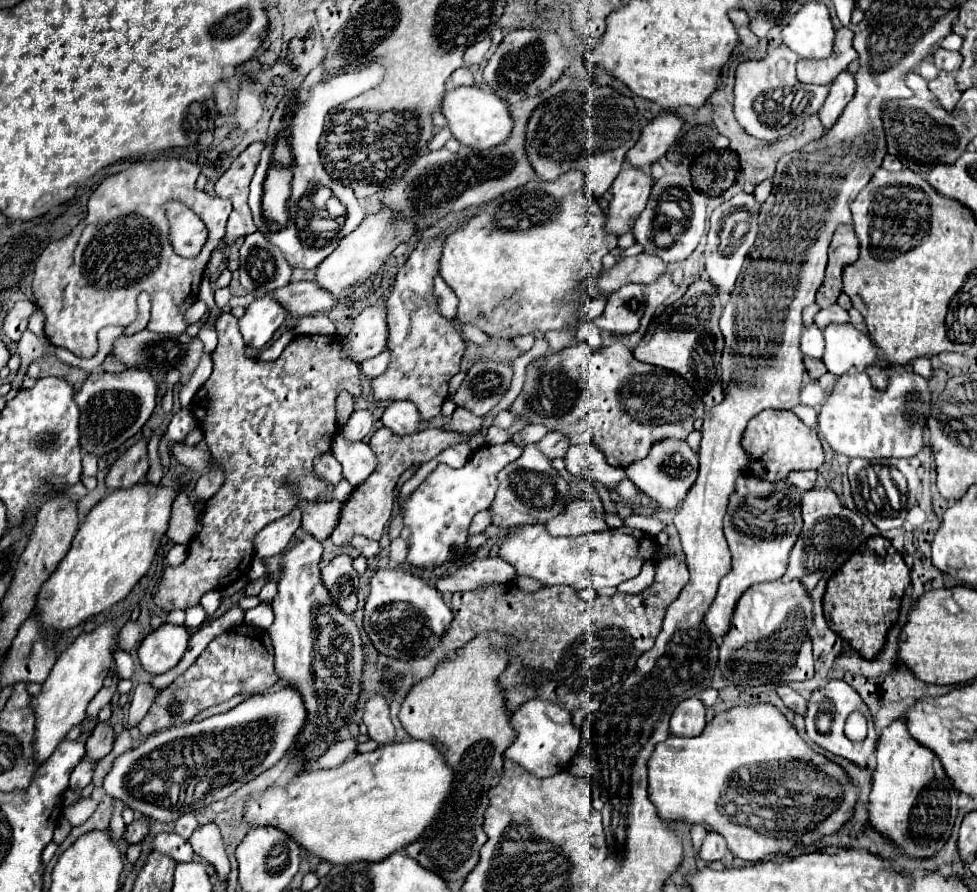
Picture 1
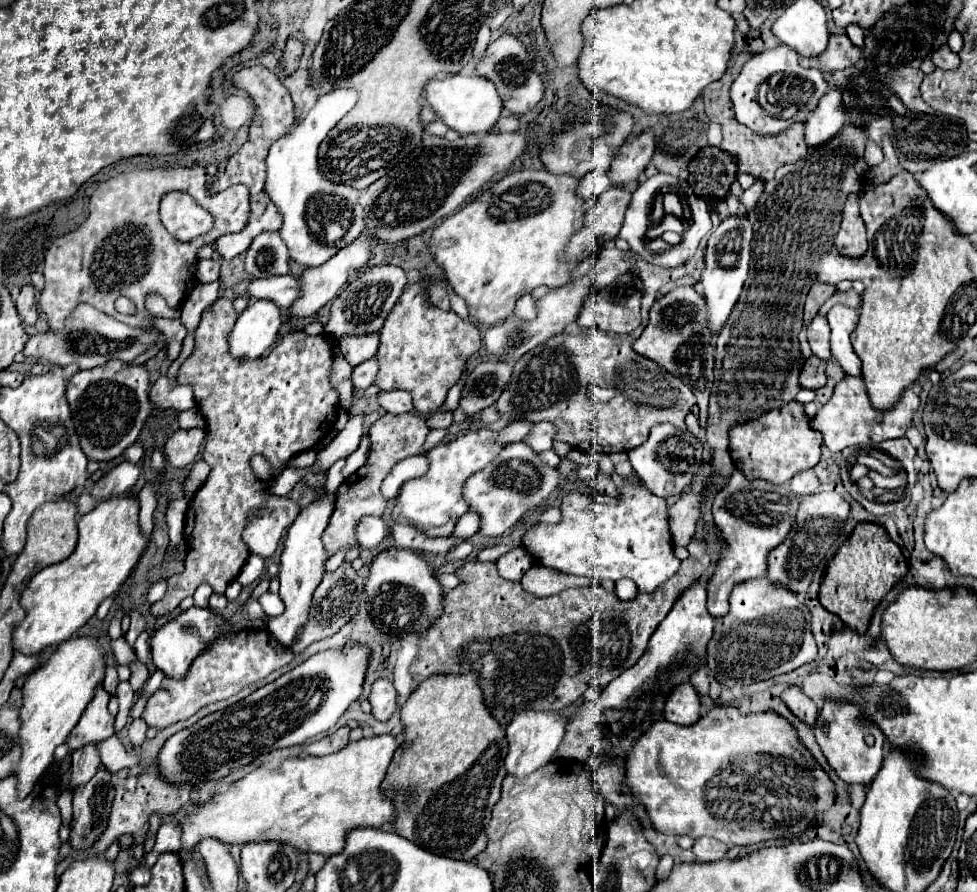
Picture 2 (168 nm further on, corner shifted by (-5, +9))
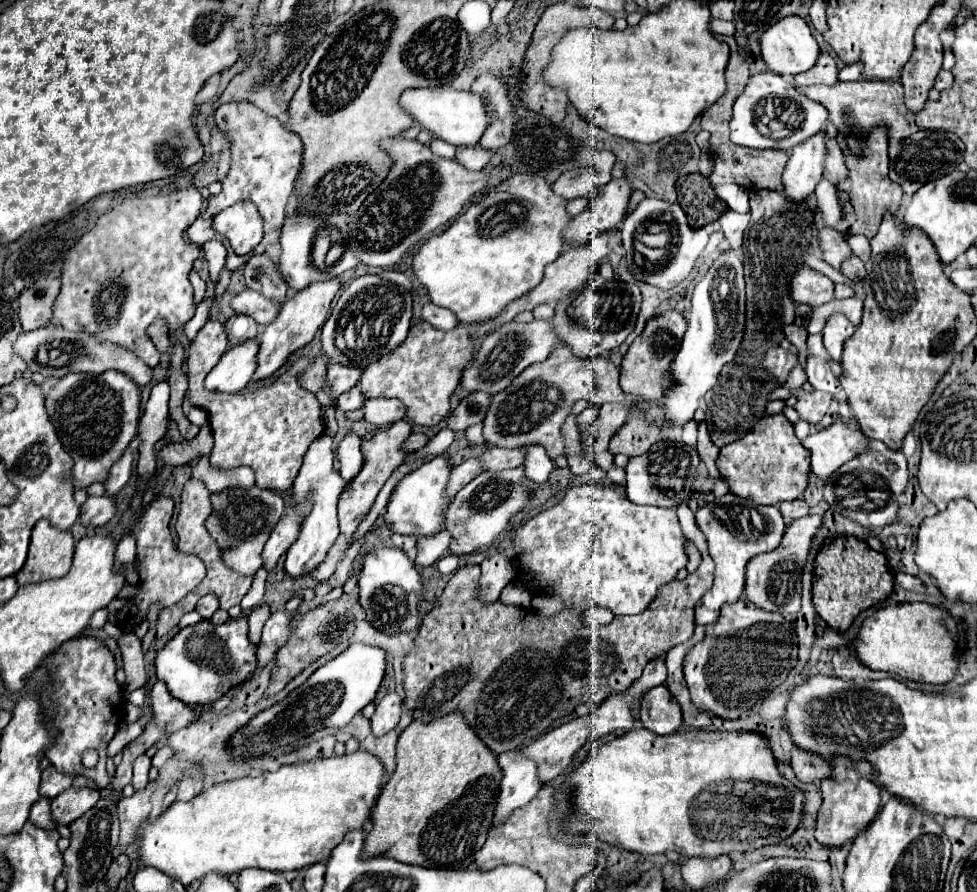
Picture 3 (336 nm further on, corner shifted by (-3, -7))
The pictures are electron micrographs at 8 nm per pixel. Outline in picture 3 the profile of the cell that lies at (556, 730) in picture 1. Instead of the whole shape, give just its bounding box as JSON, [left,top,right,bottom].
[495,748,543,824]

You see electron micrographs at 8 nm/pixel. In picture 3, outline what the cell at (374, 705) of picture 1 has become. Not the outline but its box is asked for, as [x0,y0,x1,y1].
[371,692,401,736]

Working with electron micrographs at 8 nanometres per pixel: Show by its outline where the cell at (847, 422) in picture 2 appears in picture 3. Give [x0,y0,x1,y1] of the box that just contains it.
[801,418,869,478]

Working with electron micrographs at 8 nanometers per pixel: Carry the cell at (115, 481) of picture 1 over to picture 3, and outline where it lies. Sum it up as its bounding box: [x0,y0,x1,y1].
[79,496,117,528]

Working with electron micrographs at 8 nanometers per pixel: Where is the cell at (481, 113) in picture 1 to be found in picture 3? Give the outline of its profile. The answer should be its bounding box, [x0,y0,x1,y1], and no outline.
[401,86,491,146]

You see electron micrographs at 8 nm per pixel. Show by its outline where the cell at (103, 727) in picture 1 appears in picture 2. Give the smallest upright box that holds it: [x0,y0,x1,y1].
[71,746,101,790]

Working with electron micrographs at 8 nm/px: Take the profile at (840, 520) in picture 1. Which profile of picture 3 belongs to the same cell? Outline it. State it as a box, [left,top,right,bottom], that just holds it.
[745,514,823,616]

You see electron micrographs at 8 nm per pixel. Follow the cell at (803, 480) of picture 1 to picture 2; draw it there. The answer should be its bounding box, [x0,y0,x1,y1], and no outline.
[789,470,819,496]

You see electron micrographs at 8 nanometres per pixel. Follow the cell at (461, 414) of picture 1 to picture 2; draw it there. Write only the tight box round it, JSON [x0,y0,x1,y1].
[427,410,453,430]

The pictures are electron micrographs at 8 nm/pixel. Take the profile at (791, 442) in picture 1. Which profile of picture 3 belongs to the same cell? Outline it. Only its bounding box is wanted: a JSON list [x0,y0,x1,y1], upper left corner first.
[717,414,809,504]

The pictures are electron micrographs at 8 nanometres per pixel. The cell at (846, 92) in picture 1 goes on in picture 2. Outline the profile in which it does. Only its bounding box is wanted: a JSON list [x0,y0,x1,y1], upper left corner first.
[805,88,845,148]

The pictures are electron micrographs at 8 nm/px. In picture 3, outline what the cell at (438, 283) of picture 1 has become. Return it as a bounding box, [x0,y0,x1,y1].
[423,302,457,330]

